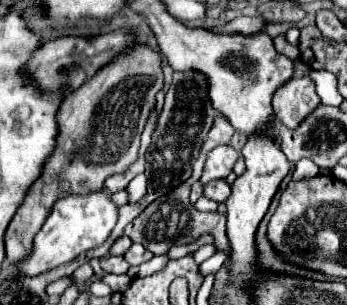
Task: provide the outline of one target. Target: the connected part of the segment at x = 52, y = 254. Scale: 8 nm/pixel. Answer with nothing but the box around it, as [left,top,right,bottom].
[17,189,117,277]

